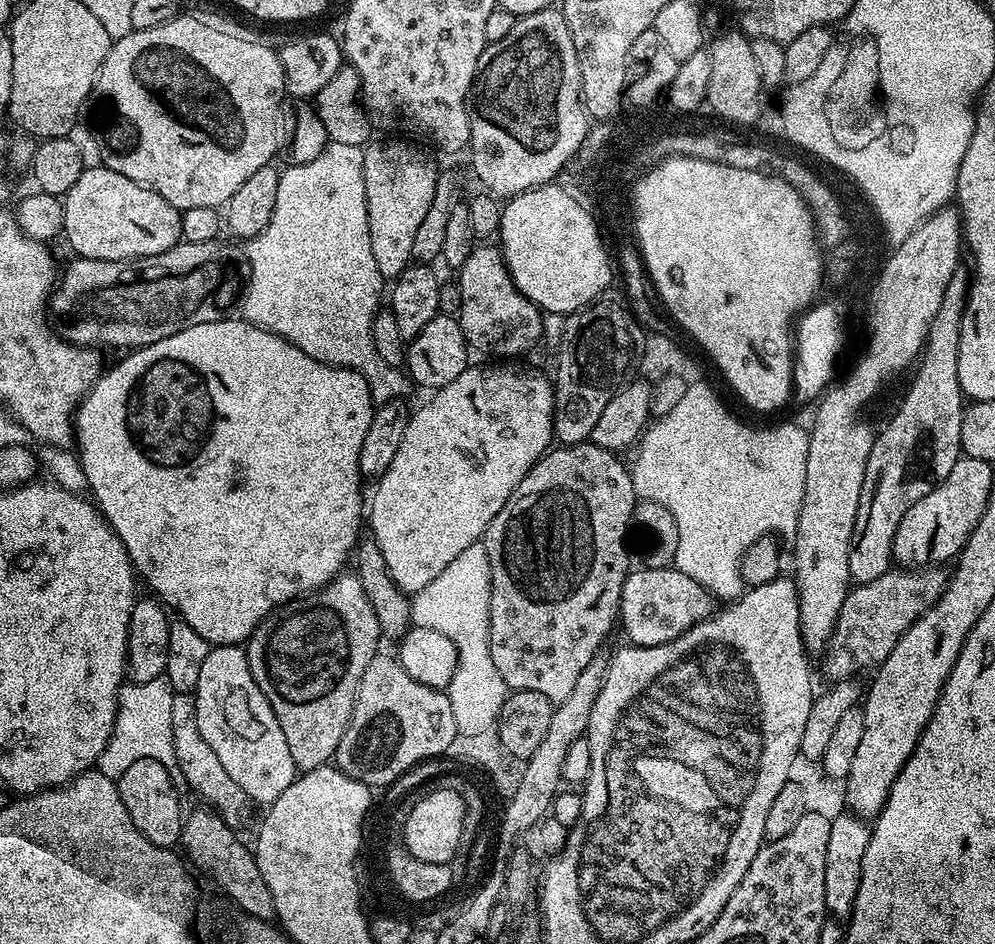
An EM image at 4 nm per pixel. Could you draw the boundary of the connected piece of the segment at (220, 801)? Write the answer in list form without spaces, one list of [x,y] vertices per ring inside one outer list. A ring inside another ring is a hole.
[[[175,693],[171,721],[174,727],[174,746],[176,765],[179,767],[179,777],[206,801],[214,807],[233,831],[239,831],[244,824],[244,812],[251,807],[252,801],[241,790],[236,782],[230,780],[220,759],[204,741],[196,719],[196,697],[193,693]]]

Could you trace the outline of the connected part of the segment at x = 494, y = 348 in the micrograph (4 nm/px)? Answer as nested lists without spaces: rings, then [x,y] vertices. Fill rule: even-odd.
[[[481,243],[458,270],[462,294],[458,319],[469,349],[476,351],[477,348],[488,356],[496,356],[492,358],[516,358],[512,356],[530,351],[539,342],[544,332],[545,317],[536,304],[526,299],[518,286],[514,286],[503,252],[490,245]]]

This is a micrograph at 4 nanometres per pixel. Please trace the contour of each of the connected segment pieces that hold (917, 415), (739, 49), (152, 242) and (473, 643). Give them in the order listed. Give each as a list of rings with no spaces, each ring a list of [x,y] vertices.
[[[957,270],[950,278],[946,294],[942,294],[942,306],[938,306],[938,314],[934,314],[934,322],[930,322],[924,350],[911,373],[912,381],[909,382],[896,413],[889,418],[888,425],[881,432],[879,429],[875,433],[870,462],[866,466],[866,478],[862,482],[862,494],[858,498],[858,518],[854,518],[854,530],[850,538],[850,574],[857,585],[874,582],[874,578],[882,578],[882,574],[889,572],[894,564],[894,534],[898,534],[898,525],[902,523],[902,518],[906,518],[906,510],[910,510],[914,502],[926,498],[926,494],[930,494],[930,490],[934,490],[934,486],[938,486],[962,458],[960,443],[966,397],[958,382],[958,342],[969,287],[970,276],[967,271]]]
[[[739,30],[724,32],[716,41],[707,45],[710,58],[710,86],[707,107],[713,108],[724,120],[732,124],[752,124],[764,112],[766,89],[754,62],[752,40]]]
[[[92,166],[85,167],[84,173],[78,178],[78,182],[74,182],[74,186],[70,186],[70,190],[62,199],[64,201],[64,230],[62,236],[63,239],[68,239],[68,244],[76,251],[73,253],[75,253],[77,257],[86,260],[135,260],[137,256],[162,254],[166,250],[170,250],[175,244],[181,243],[181,209],[170,206],[170,202],[166,202],[166,198],[162,198],[162,194],[154,194],[154,190],[150,190],[138,182],[130,182],[130,178],[126,178],[126,174],[118,174],[114,170],[103,166],[97,166],[97,168],[92,168]]]
[[[483,542],[466,546],[430,586],[411,597],[411,623],[417,628],[438,630],[450,638],[458,650],[458,666],[447,688],[450,710],[454,710],[454,726],[462,735],[478,735],[493,731],[500,711],[510,691],[508,684],[498,674],[494,658],[490,658],[490,558]]]

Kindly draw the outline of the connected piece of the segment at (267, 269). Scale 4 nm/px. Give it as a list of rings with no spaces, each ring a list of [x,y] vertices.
[[[330,142],[314,162],[294,164],[280,172],[274,214],[266,230],[246,244],[248,278],[242,292],[242,316],[248,323],[292,341],[298,350],[310,354],[310,358],[318,362],[362,374],[370,386],[373,401],[382,405],[407,397],[407,392],[413,391],[414,385],[411,376],[400,368],[389,366],[379,356],[378,350],[374,350],[372,319],[381,311],[380,295],[383,292],[385,295],[386,279],[379,272],[371,250],[363,156],[364,148],[361,146]]]

